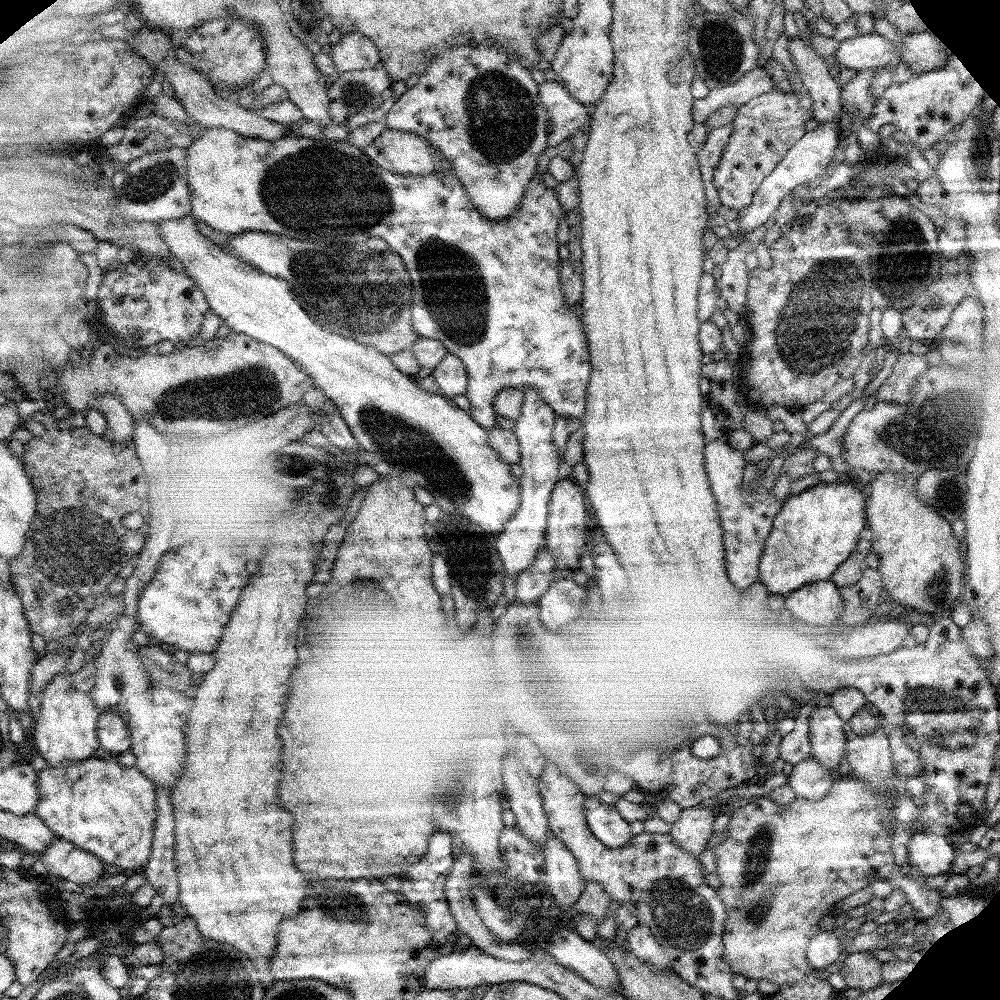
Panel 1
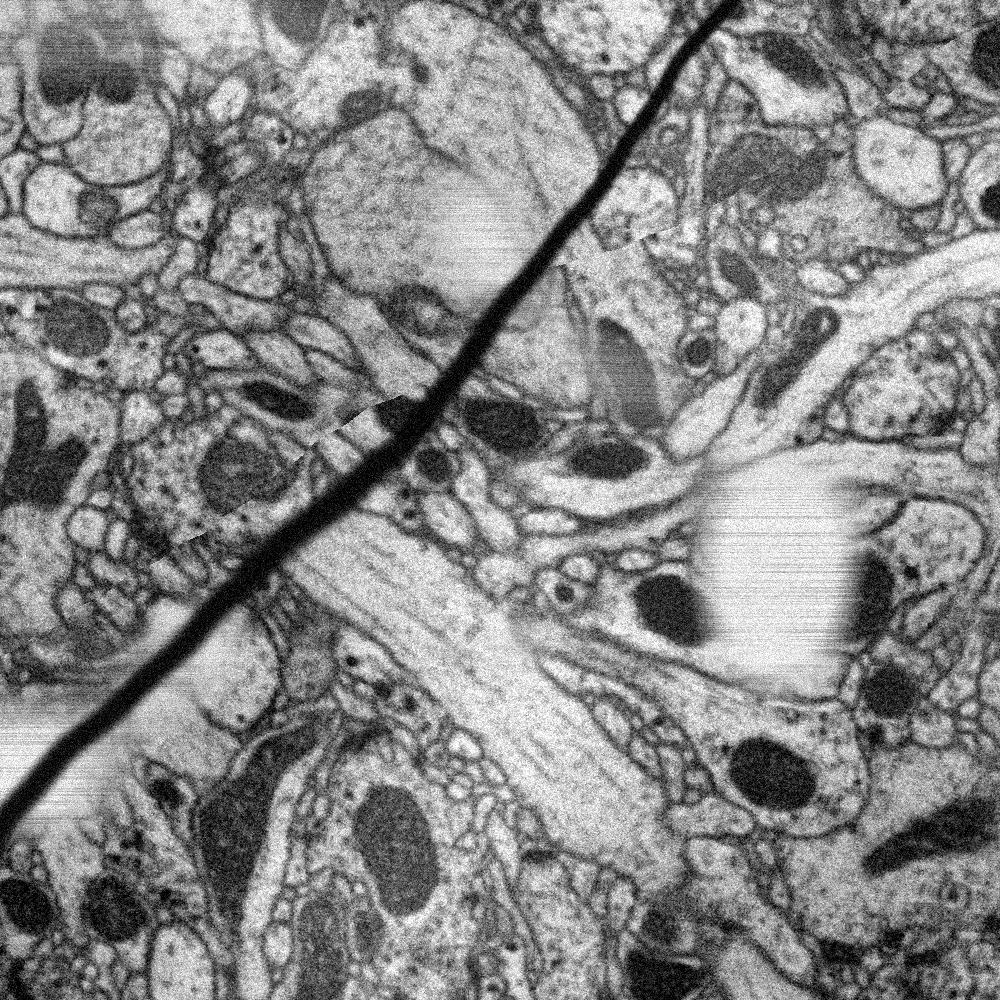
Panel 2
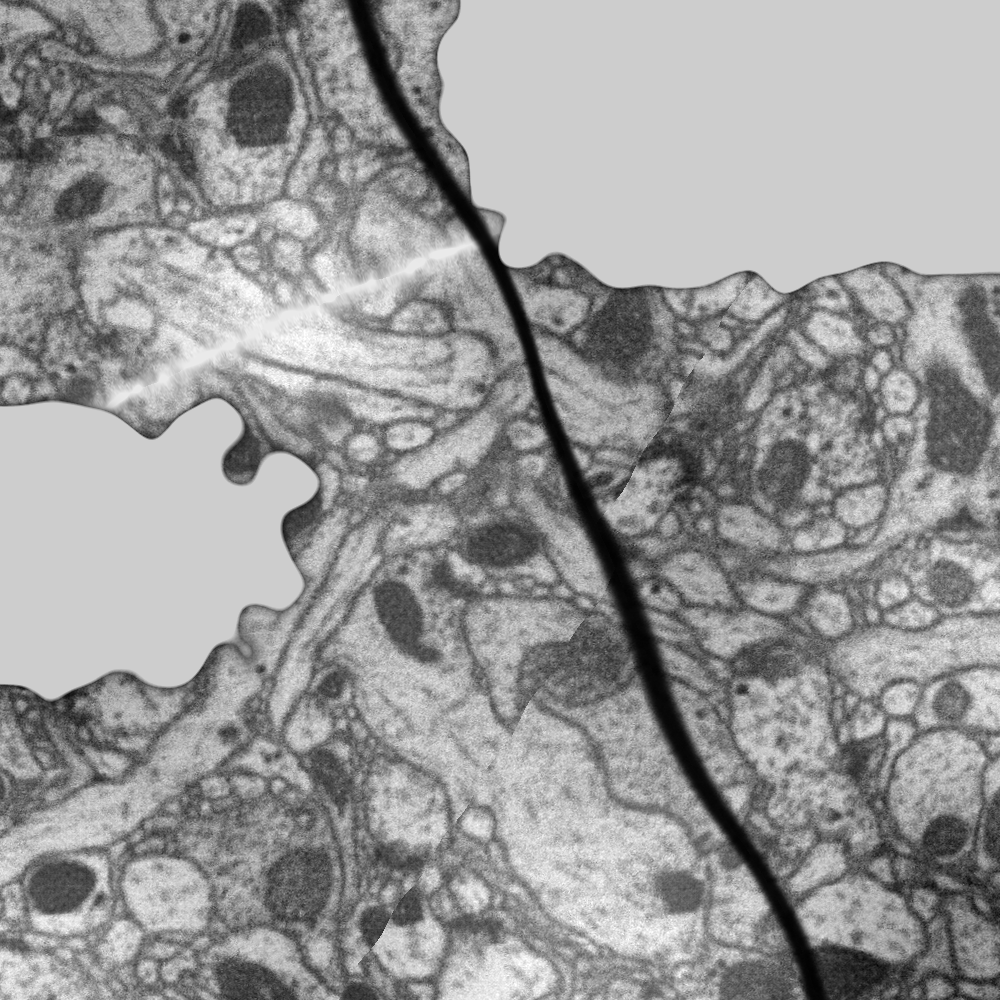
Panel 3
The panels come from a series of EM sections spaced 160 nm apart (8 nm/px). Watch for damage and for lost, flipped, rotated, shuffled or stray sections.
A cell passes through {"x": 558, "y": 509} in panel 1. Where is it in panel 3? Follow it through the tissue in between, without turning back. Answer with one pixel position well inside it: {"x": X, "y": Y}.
{"x": 525, "y": 436}

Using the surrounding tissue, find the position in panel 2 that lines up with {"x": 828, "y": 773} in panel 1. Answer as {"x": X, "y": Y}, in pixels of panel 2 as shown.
{"x": 70, "y": 534}

